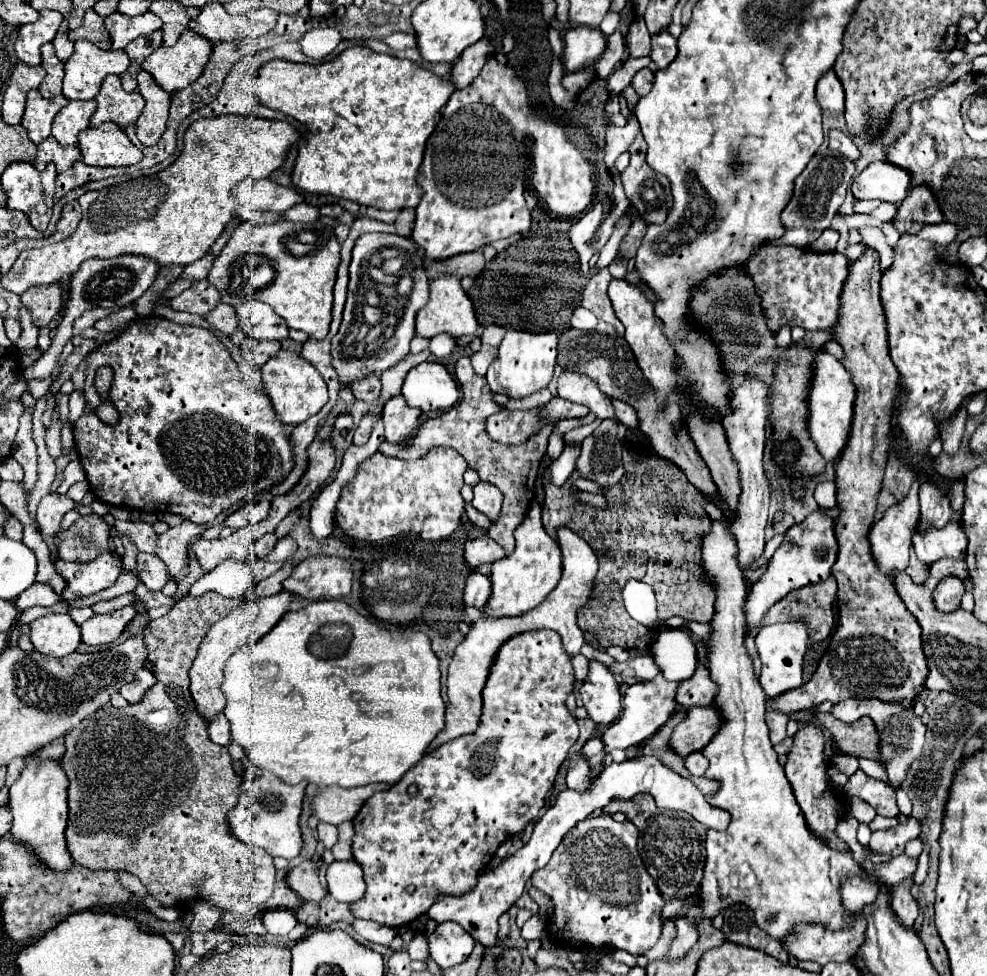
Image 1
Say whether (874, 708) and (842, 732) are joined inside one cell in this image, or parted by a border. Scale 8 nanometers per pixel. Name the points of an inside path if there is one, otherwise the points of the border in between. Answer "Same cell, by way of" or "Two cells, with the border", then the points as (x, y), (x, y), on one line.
Two cells, with the border (831, 711), (837, 718), (840, 718), (840, 721), (845, 722), (856, 722), (863, 716), (868, 716), (872, 719), (880, 738), (877, 748), (877, 760)

